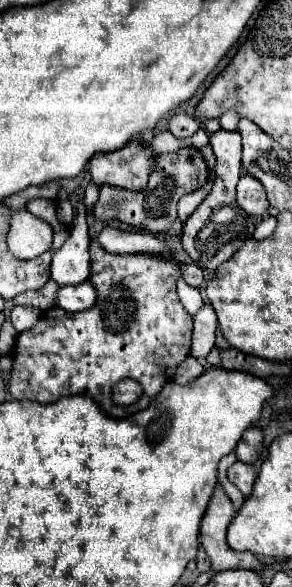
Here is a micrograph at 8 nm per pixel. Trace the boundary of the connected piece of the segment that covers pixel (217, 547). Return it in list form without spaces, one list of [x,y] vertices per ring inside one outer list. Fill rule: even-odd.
[[[218,485],[214,489],[212,501],[206,509],[206,515],[202,519],[200,527],[200,543],[206,549],[206,555],[210,557],[214,571],[226,571],[226,569],[250,569],[250,571],[262,571],[262,563],[252,553],[238,553],[228,547],[226,543],[226,527],[234,517],[234,507],[224,489]]]

